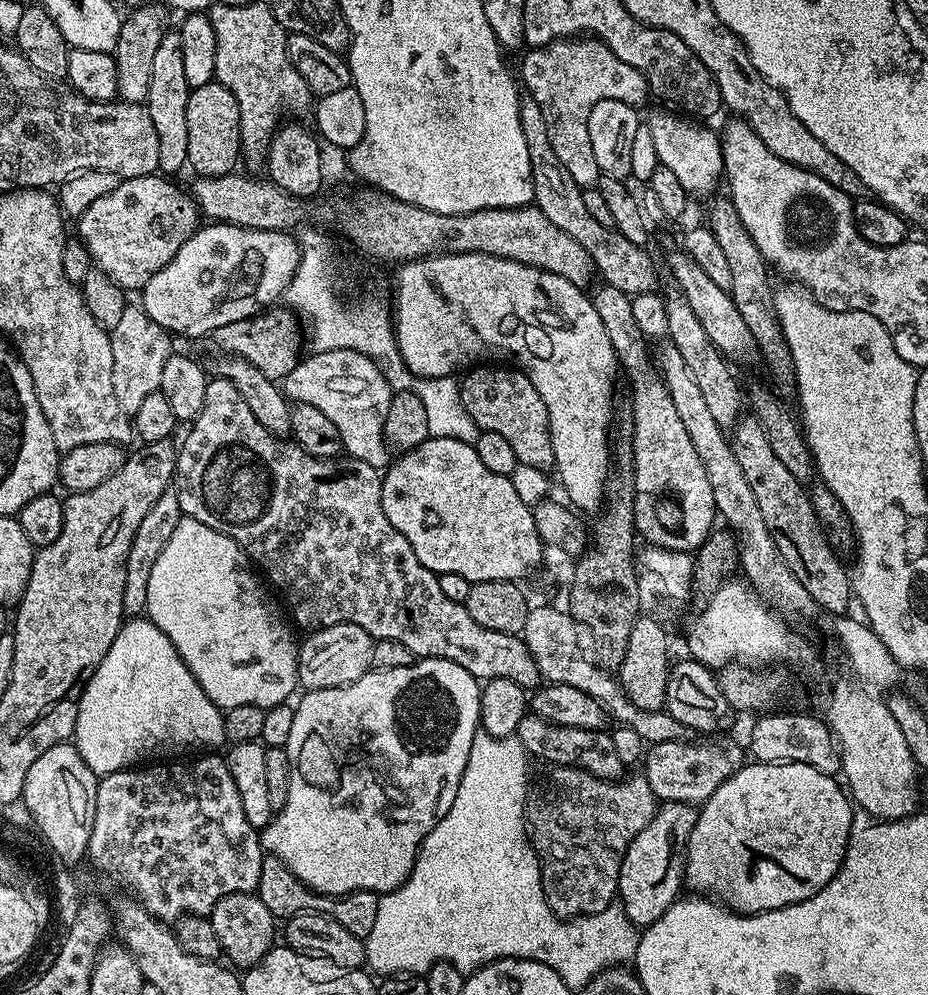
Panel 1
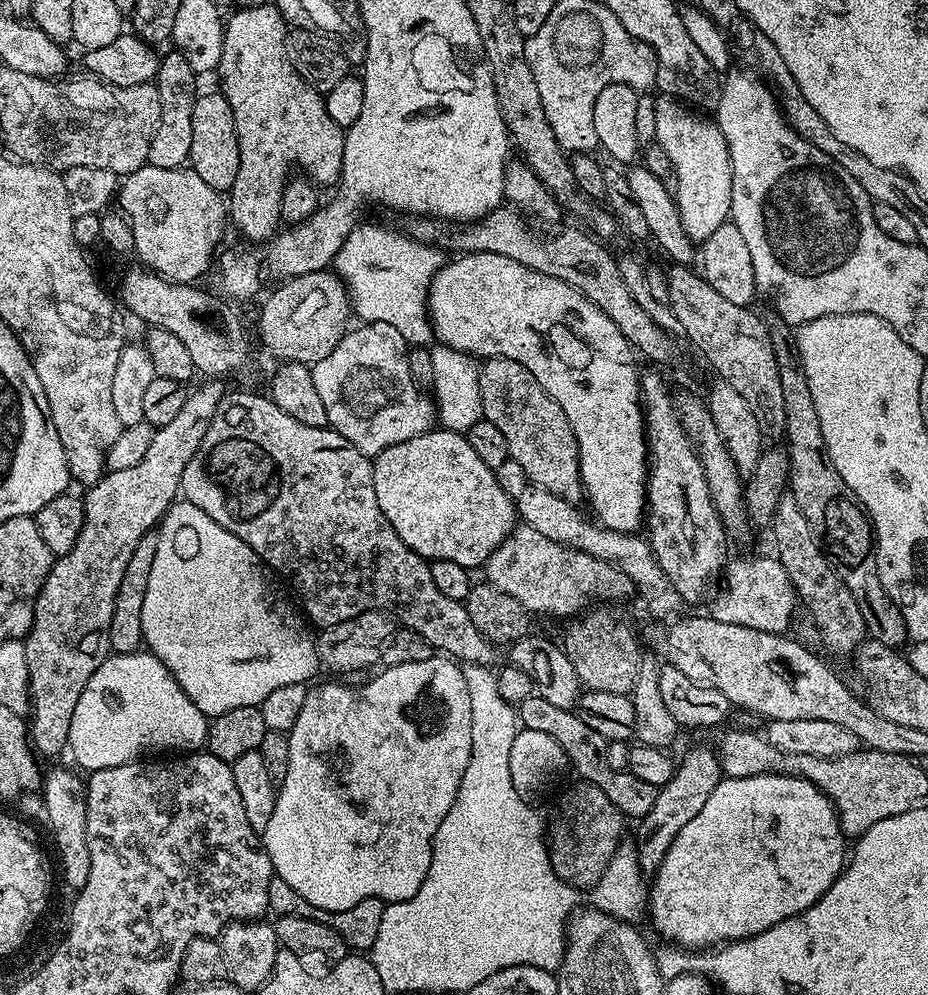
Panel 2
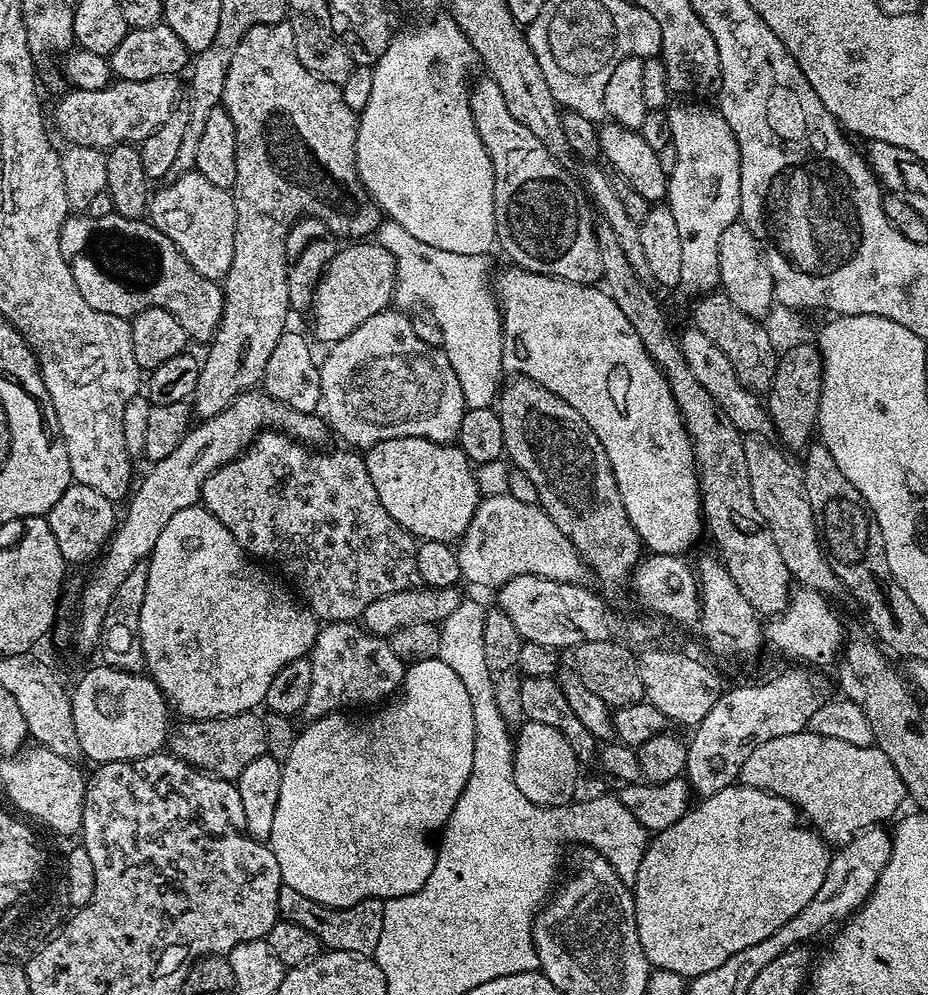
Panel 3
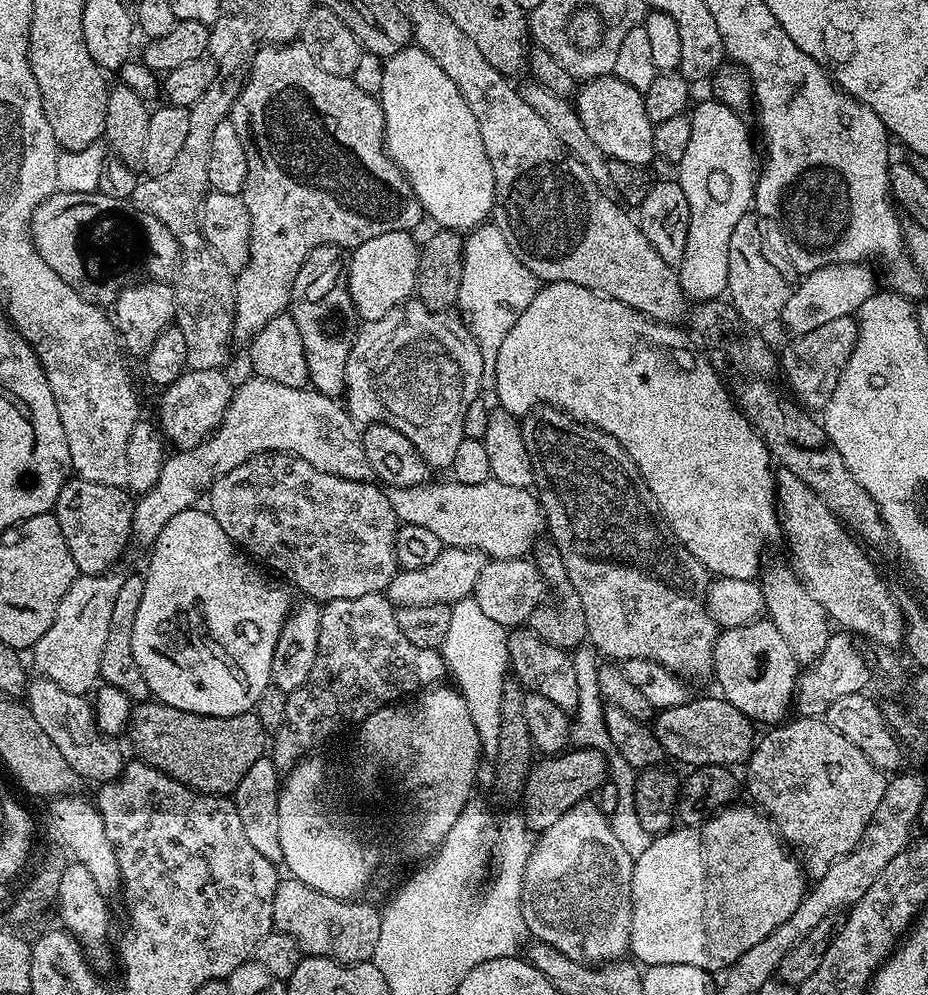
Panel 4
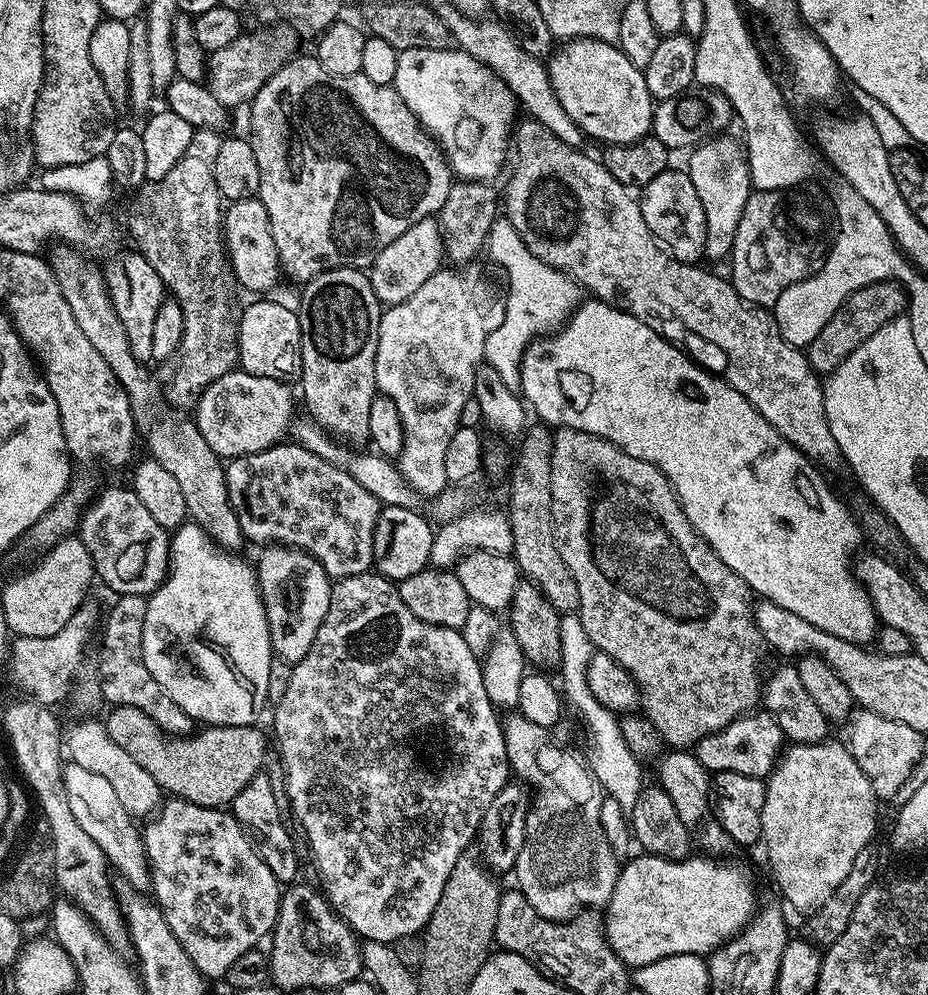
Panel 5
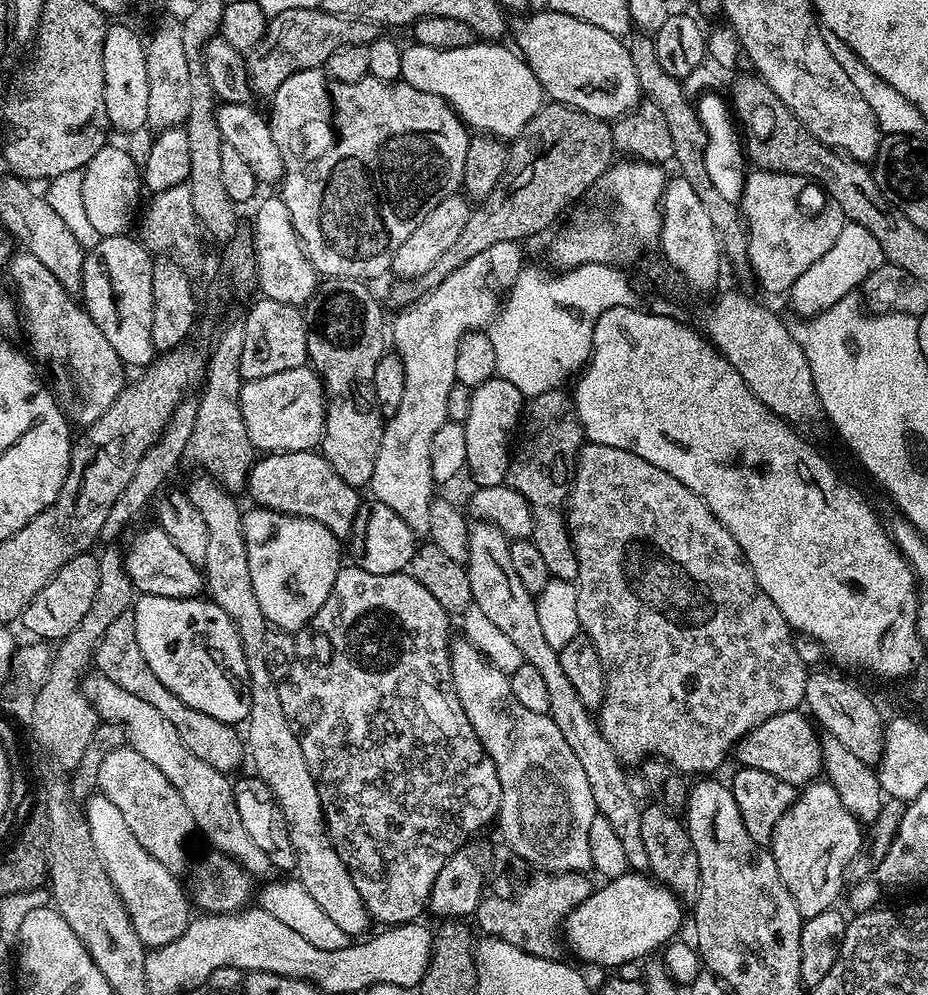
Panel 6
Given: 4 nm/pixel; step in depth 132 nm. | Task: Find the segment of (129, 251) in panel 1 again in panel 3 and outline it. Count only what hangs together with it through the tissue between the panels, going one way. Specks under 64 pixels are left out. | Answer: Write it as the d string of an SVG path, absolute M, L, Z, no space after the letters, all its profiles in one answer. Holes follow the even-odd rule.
M195 170L183 172L160 187L164 186L151 193L146 209L147 219L158 230L162 230L162 234L166 234L174 246L178 246L182 258L194 266L198 275L217 282L223 281L234 262L236 215L231 191L214 186L214 182L202 178L202 174Z

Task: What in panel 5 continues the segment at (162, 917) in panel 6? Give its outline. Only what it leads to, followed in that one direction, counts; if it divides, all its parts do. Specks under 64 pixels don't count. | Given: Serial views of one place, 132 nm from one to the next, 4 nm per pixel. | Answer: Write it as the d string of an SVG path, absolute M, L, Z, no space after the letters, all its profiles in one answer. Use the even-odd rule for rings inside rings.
M71 762L63 765L64 789L66 799L70 801L70 811L74 818L78 818L78 826L98 842L98 846L104 852L105 859L113 869L120 871L119 875L130 882L130 886L141 890L147 889L150 884L148 870L148 856L144 853L144 840L138 829L137 821L118 802L118 794L114 794L114 786L106 782L98 774L86 770Z

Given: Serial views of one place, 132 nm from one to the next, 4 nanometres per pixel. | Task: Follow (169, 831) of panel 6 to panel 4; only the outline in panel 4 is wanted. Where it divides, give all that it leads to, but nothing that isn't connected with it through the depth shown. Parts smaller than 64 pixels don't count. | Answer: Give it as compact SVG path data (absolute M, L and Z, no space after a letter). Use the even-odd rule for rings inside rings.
M43 678L29 679L26 689L26 707L34 714L34 722L46 730L46 738L58 746L58 751L66 762L76 771L81 781L96 780L97 785L115 780L124 771L126 757L120 753L115 739L103 735L96 727L96 716L91 703L78 694L70 694L70 690L62 690L62 686L54 686L54 682Z

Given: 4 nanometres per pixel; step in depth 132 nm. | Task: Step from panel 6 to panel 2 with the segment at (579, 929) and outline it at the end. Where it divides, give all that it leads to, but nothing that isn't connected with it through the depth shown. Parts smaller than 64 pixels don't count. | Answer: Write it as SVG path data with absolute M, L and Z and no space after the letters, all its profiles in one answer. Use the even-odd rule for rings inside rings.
M762 772L754 776L746 778L724 778L718 787L714 790L714 794L710 794L710 799L706 801L706 806L702 806L702 810L698 810L698 814L694 814L694 818L690 818L690 822L686 822L686 826L682 826L682 830L678 830L678 838L674 838L674 842L670 842L670 850L666 850L666 858L662 858L662 866L658 866L658 870L651 877L650 887L648 888L648 911L647 915L652 916L652 924L656 927L656 932L660 936L665 936L665 941L671 942L673 945L679 946L685 950L712 950L717 946L731 944L734 940L745 940L751 936L762 934L766 930L770 930L770 926L774 926L778 922L782 922L791 916L797 916L800 912L804 912L811 904L818 903L823 896L830 890L832 883L838 879L841 872L846 867L846 848L844 852L844 843L846 837L844 831L840 829L840 819L836 817L836 808L830 802L830 798L820 789L817 784L811 784L809 780L804 780L801 776L783 776L780 772Z

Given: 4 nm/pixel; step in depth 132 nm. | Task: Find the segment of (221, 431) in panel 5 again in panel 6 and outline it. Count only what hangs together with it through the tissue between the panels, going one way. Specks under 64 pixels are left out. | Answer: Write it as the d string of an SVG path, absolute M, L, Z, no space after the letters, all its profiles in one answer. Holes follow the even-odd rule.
M311 366L244 380L239 401L246 434L261 453L311 452L324 436L324 383Z

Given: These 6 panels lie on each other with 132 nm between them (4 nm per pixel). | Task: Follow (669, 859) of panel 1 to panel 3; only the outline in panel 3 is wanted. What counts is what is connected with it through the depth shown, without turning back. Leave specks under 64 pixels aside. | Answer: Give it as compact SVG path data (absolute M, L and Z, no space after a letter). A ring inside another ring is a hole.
M796 666L765 684L740 684L737 688L721 691L718 702L702 718L700 724L695 725L692 740L687 741L688 753L686 754L686 766L684 776L686 777L691 791L697 792L697 797L703 798L718 794L718 790L731 788L739 781L742 762L754 754L762 742L770 742L770 738L786 738L786 734L798 734L808 728L810 718L814 718L814 710L818 710L830 699L828 684L819 676L819 671L808 666Z

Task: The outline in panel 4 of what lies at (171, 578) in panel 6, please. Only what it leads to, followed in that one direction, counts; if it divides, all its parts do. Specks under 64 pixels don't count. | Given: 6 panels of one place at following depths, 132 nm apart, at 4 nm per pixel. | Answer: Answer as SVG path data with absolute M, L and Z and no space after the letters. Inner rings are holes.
M70 478L62 486L56 499L55 513L58 526L62 526L62 538L66 538L66 546L70 546L70 554L74 557L77 573L81 576L103 576L120 560L120 555L130 545L132 535L132 510L134 500L123 488L102 486L98 482L90 482L79 478Z

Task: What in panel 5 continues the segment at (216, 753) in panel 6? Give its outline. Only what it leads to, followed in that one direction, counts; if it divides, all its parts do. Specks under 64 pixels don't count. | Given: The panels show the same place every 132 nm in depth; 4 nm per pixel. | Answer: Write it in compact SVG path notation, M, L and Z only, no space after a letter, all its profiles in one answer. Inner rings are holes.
M126 594L116 596L113 599L112 609L108 617L103 617L104 637L100 640L100 689L104 700L109 705L125 704L126 706L138 706L142 714L154 718L156 725L164 732L172 736L187 736L193 731L194 722L158 682L154 682L154 674L146 670L144 655L142 654L142 630L146 622L146 610L148 609L148 597L138 594Z

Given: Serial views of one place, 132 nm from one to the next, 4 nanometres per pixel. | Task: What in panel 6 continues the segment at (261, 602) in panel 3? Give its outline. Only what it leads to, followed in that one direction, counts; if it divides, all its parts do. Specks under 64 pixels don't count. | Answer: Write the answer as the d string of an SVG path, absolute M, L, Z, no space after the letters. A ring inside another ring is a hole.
M141 595L135 601L138 646L169 688L186 706L233 726L250 714L250 674L234 622L210 598L162 598Z

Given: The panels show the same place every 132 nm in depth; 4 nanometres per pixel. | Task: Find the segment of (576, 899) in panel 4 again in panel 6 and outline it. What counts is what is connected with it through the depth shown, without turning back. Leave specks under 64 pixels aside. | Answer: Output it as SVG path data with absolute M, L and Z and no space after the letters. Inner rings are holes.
M453 639L448 646L454 688L458 700L462 702L462 710L466 710L466 718L470 718L470 726L474 726L474 734L478 734L486 754L494 762L494 770L498 770L498 825L500 824L500 832L508 843L507 851L519 856L525 865L536 870L553 874L587 873L592 868L590 824L597 810L594 794L590 794L590 781L578 763L578 757L574 750L570 750L566 738L562 738L562 730L554 726L551 716L534 714L534 710L526 710L526 706L522 706L522 702L514 698L509 673L498 670L498 666L491 664L468 639L459 639Z

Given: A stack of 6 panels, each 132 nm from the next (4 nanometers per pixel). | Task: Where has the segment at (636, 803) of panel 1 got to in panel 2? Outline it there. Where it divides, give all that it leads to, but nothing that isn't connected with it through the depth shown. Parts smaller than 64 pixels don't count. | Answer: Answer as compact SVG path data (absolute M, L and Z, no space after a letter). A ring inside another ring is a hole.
M576 782L557 802L556 813L546 824L548 857L552 860L556 879L577 890L595 889L606 866L610 866L610 858L625 839L624 824L625 816L602 790L598 790L598 786Z

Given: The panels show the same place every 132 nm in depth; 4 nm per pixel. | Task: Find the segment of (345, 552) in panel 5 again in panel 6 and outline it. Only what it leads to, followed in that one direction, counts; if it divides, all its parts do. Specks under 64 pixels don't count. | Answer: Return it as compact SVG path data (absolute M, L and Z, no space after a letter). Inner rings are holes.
M316 450L261 455L248 471L246 492L252 495L253 505L291 516L309 516L341 538L351 534L362 503L358 489L342 482L342 478L334 474L334 466L330 466L326 457Z

